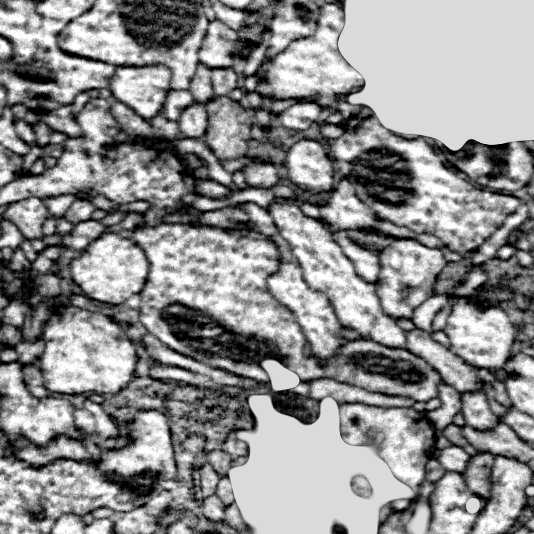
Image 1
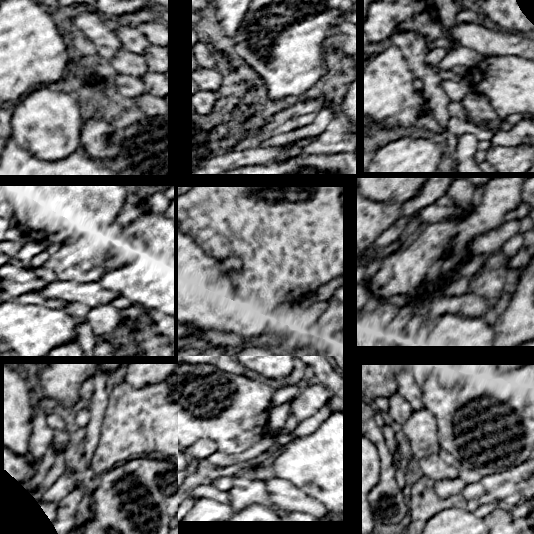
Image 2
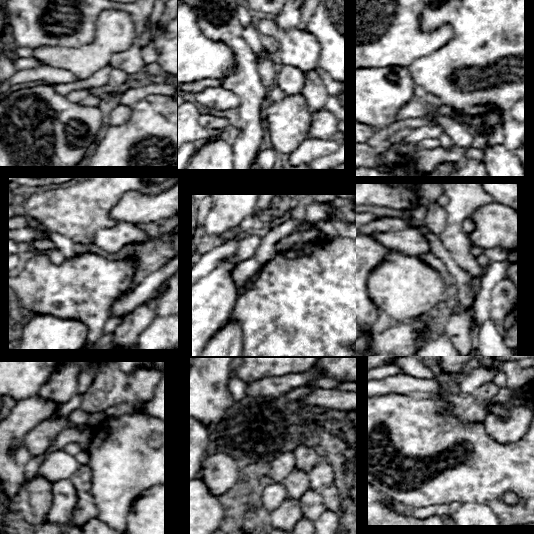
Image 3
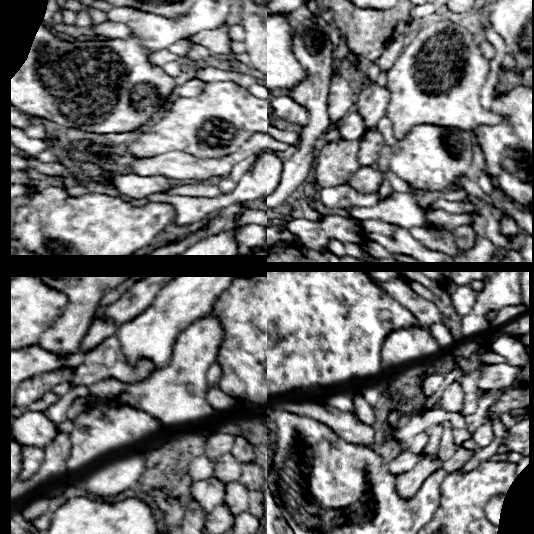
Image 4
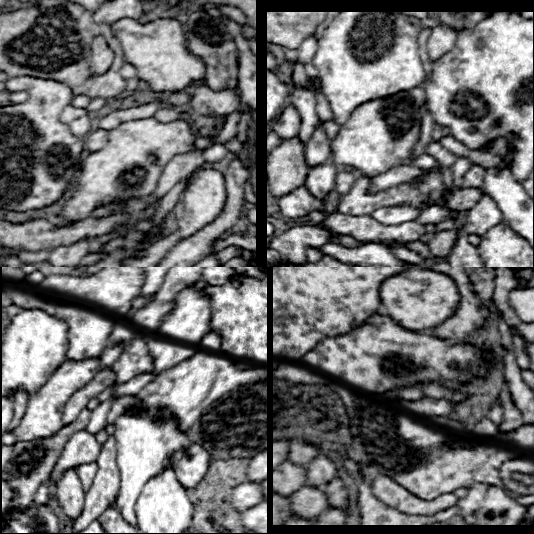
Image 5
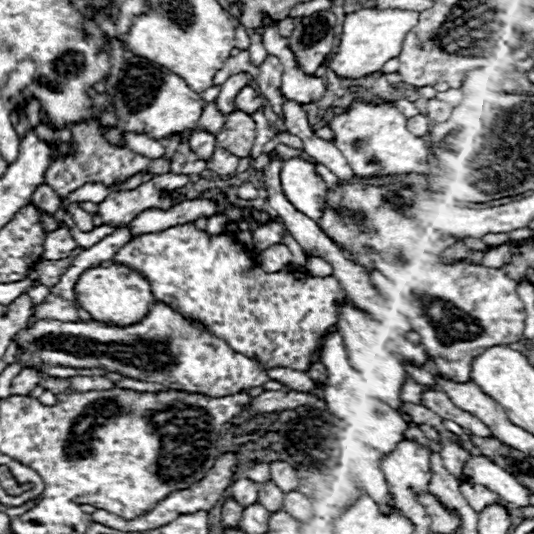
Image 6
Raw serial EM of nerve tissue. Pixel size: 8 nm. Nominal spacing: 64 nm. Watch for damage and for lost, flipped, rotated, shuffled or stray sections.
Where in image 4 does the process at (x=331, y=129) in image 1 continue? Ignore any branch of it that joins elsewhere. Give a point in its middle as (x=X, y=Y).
(x=289, y=138)

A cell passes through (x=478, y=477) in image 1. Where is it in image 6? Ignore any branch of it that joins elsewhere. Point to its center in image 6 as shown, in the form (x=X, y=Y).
(x=494, y=522)

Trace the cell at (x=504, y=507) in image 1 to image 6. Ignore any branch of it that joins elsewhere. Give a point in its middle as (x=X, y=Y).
(x=468, y=398)

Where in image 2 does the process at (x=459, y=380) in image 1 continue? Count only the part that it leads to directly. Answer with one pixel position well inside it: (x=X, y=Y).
(x=92, y=293)

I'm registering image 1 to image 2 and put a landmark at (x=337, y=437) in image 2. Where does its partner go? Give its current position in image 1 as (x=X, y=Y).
(x=302, y=73)

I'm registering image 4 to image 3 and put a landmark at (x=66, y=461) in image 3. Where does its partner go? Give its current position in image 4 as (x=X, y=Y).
(x=45, y=425)

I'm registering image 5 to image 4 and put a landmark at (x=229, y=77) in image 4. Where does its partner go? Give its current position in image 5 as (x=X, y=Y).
(x=132, y=113)

